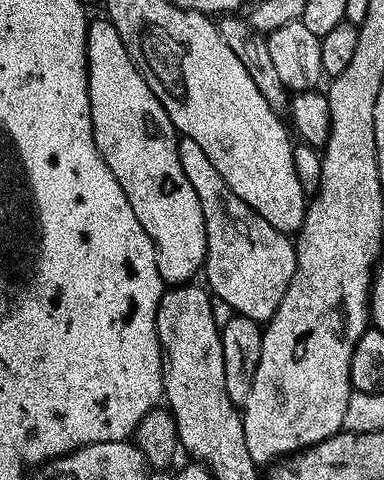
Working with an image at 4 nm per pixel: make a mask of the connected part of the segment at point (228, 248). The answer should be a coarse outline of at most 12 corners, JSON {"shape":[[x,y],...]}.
{"shape":[[194,140],[179,160],[202,204],[207,287],[267,323],[293,241],[228,190]]}

